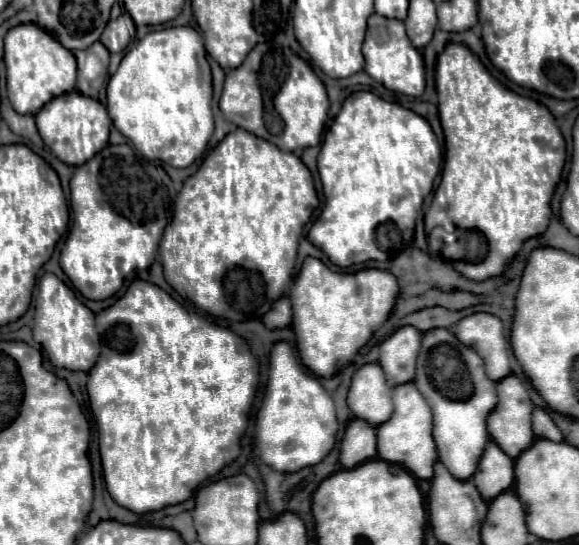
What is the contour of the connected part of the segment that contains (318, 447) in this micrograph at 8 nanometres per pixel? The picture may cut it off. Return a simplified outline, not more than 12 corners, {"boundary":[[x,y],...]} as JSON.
{"boundary":[[289,343],[271,351],[259,459],[279,473],[335,445],[331,395]]}

